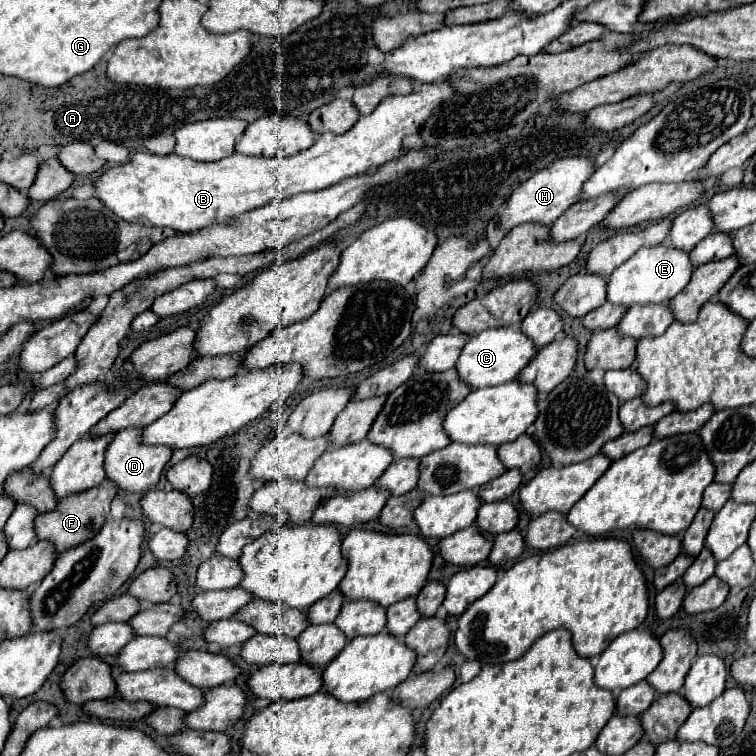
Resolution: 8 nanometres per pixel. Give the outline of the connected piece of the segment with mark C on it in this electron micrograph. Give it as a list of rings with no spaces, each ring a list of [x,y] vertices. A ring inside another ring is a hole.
[[[512,327],[488,329],[476,337],[470,337],[470,341],[464,345],[456,361],[456,373],[458,373],[458,379],[466,383],[470,389],[502,385],[506,381],[514,381],[518,377],[518,371],[528,365],[534,353],[536,353],[536,347],[532,347],[532,341],[526,335],[520,335],[520,331]]]

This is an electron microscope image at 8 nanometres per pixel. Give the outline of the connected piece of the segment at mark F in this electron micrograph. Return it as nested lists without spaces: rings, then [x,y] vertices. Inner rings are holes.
[[[108,479],[100,485],[100,487],[92,487],[90,491],[84,491],[80,495],[74,495],[72,499],[62,499],[54,511],[50,511],[48,515],[38,515],[34,519],[34,531],[36,531],[36,539],[44,539],[48,543],[54,545],[56,555],[78,547],[82,543],[86,543],[88,539],[92,539],[102,525],[106,523],[106,517],[110,515],[110,503],[112,497],[116,497],[116,487],[112,487],[112,483],[108,483]]]

